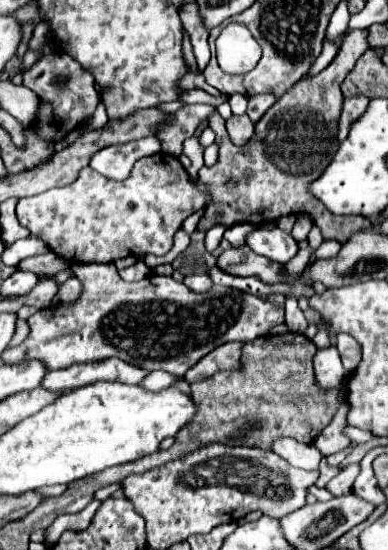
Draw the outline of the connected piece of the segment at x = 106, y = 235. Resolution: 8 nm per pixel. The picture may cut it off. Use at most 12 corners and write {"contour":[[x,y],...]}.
{"contour":[[178,158],[124,182],[86,166],[22,198],[22,226],[70,262],[166,254],[210,198]]}

